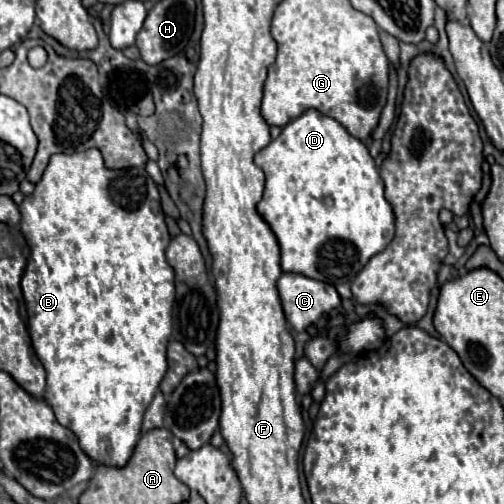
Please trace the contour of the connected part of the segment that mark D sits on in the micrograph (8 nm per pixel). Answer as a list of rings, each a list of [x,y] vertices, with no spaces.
[[[309,108],[283,126],[279,138],[255,154],[255,164],[265,172],[265,192],[259,212],[271,224],[281,246],[283,272],[303,274],[331,286],[351,284],[367,260],[385,250],[395,234],[393,206],[385,198],[385,186],[369,148],[353,138],[337,120]]]

